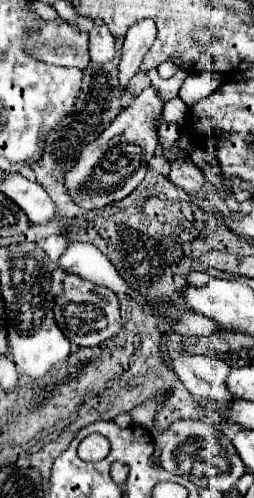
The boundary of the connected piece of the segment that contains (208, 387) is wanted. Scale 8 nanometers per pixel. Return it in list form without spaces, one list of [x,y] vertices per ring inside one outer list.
[[[167,334],[167,352],[171,366],[177,378],[185,384],[185,388],[199,400],[215,400],[221,408],[233,398],[225,378],[229,374],[229,364],[215,356],[205,354],[189,354],[183,348],[183,338],[179,334]]]

